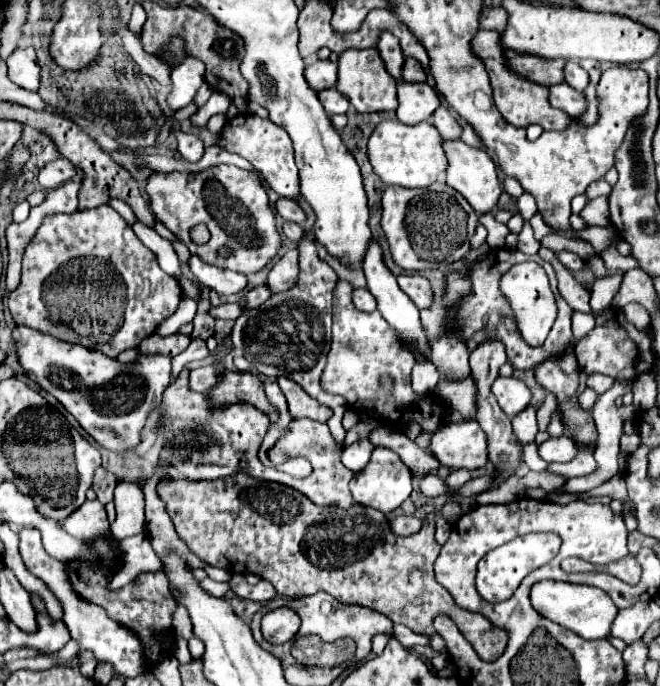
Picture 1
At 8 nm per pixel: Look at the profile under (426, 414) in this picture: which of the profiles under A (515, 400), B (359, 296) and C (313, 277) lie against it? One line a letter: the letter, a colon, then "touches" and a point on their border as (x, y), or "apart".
A: apart
B: touches (356, 307)
C: touches (329, 350)

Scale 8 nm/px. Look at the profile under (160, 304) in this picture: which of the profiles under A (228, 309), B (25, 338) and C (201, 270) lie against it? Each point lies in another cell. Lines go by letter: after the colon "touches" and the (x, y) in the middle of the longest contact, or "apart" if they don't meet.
A: apart
B: touches (66, 341)
C: apart

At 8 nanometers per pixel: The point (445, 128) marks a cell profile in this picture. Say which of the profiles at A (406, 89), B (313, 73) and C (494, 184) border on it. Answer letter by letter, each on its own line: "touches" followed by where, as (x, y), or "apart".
A: touches (434, 112)
B: apart
C: touches (451, 139)

